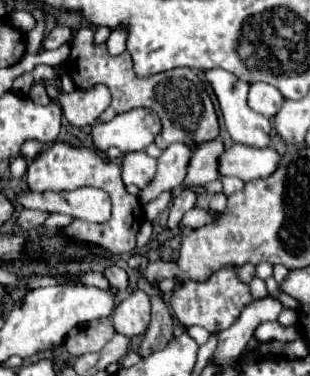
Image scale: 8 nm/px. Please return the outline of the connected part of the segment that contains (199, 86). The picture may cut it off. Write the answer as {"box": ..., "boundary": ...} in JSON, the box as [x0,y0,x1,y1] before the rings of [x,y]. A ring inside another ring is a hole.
{"box":[65,28,219,150],"boundary":[[[81,28],[75,32],[71,42],[69,62],[65,62],[65,70],[73,78],[77,88],[87,90],[95,84],[105,84],[111,90],[111,96],[113,96],[111,106],[99,116],[99,122],[109,122],[113,116],[129,112],[133,108],[149,108],[159,116],[163,126],[163,130],[155,138],[155,144],[161,150],[173,142],[199,146],[219,136],[219,120],[217,120],[213,102],[205,90],[205,82],[201,80],[199,74],[195,74],[191,68],[173,68],[149,78],[137,78],[133,74],[131,56],[125,52],[113,58],[107,54],[105,44],[91,46],[93,34],[95,34],[93,28]]]}

